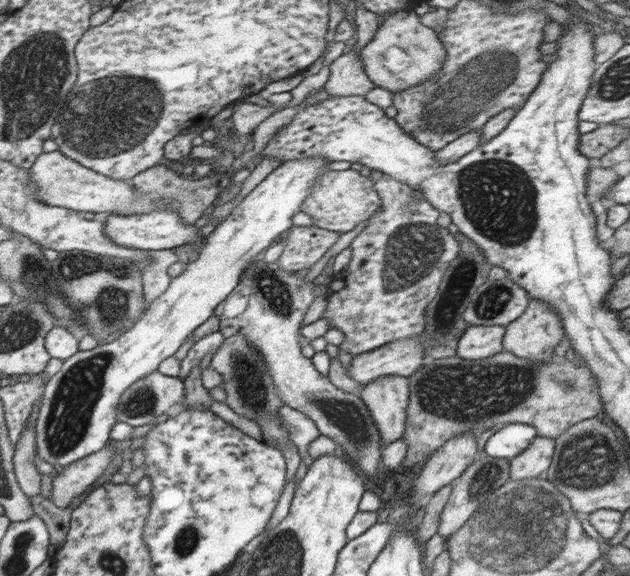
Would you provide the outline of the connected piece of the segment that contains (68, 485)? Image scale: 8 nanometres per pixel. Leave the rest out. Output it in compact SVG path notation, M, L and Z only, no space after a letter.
M105 445L100 451L87 455L58 473L52 483L51 501L56 507L68 506L74 497L84 493L104 471L115 456L116 448Z

